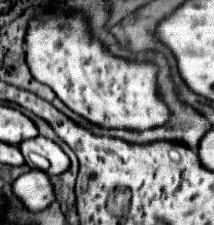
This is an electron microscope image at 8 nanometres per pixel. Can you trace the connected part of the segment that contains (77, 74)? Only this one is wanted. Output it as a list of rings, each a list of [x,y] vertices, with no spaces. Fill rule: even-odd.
[[[51,18],[47,22],[31,20],[27,32],[27,62],[33,76],[53,88],[53,92],[79,116],[87,118],[89,122],[107,126],[107,128],[131,128],[131,130],[145,130],[153,126],[167,124],[169,110],[163,100],[157,98],[155,92],[155,74],[157,68],[151,64],[133,64],[121,58],[111,56],[101,44],[93,42],[81,20],[75,18]]]

